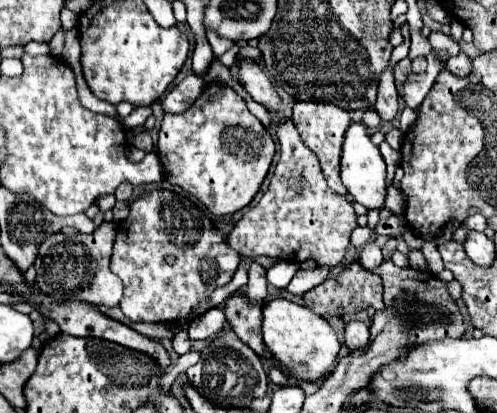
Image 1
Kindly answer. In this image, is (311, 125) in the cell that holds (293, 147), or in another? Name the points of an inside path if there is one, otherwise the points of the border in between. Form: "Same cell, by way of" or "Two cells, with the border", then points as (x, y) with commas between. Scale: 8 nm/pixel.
Two cells, with the border (291, 119), (302, 138), (302, 143), (305, 143), (306, 147), (309, 147), (310, 151), (320, 160), (328, 187), (338, 193), (338, 195), (345, 196)

